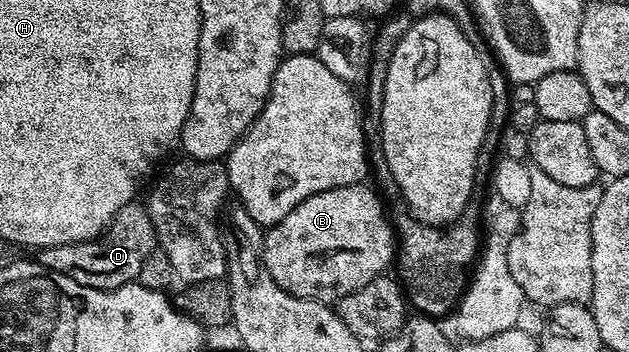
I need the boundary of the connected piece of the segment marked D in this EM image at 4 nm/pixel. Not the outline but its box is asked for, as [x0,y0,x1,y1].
[37,200,157,290]

